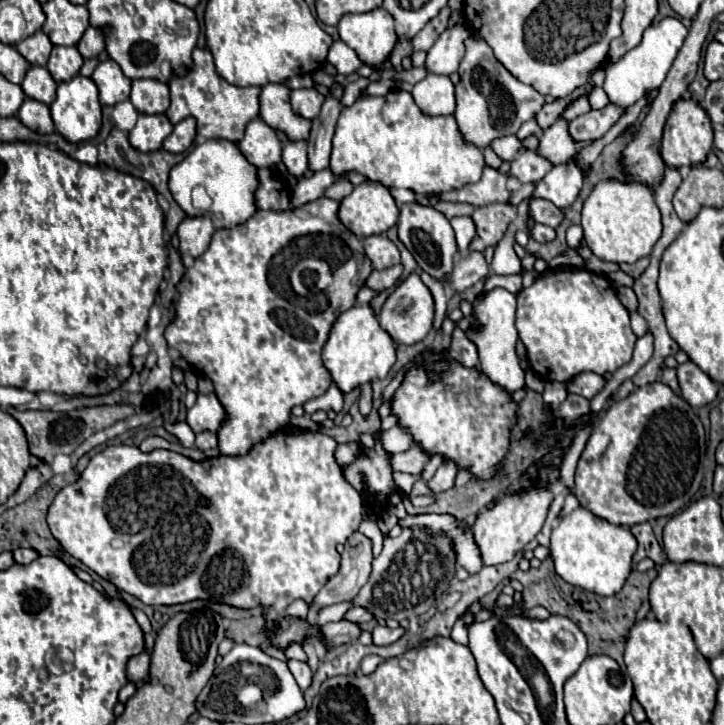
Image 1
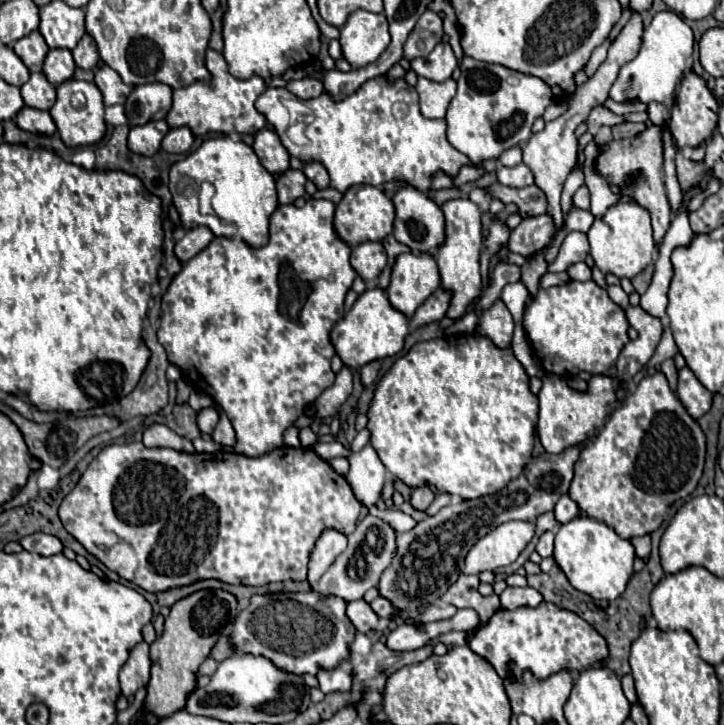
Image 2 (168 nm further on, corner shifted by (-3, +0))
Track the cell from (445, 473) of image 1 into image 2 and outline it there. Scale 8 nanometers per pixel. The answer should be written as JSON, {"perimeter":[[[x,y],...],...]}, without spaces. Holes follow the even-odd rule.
{"perimeter":[[[423,487],[423,489],[415,489],[415,491],[411,493],[409,503],[411,503],[411,507],[413,507],[413,509],[425,511],[425,509],[431,505],[433,497],[435,497],[435,495],[433,495],[433,491],[431,491],[431,489],[427,489],[427,487]]]}

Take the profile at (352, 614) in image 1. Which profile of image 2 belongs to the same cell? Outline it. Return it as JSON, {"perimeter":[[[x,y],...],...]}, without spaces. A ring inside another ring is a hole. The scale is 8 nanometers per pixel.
{"perimeter":[[[377,597],[371,607],[375,609],[375,613],[379,613],[379,617],[391,617],[393,615],[393,603],[385,597]]]}

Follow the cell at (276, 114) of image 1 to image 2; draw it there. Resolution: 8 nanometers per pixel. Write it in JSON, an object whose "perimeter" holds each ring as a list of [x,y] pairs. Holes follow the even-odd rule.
{"perimeter":[[[379,75],[367,79],[355,93],[347,95],[341,101],[333,101],[327,91],[317,99],[303,101],[315,115],[315,121],[305,129],[305,135],[311,141],[311,145],[305,147],[295,145],[287,137],[289,113],[281,105],[281,99],[291,99],[291,93],[287,89],[269,87],[255,101],[255,109],[265,115],[265,119],[293,157],[301,159],[303,163],[321,163],[329,171],[331,187],[341,193],[359,183],[379,187],[395,179],[403,179],[409,185],[427,191],[431,187],[433,173],[445,171],[447,175],[455,177],[459,173],[459,167],[471,163],[447,141],[445,119],[425,119],[421,115],[419,95],[411,85],[405,83],[405,79],[387,81],[385,75]]]}

